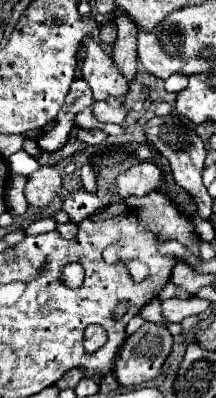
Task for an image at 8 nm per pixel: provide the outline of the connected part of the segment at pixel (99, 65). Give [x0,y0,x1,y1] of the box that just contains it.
[82,37,128,101]

